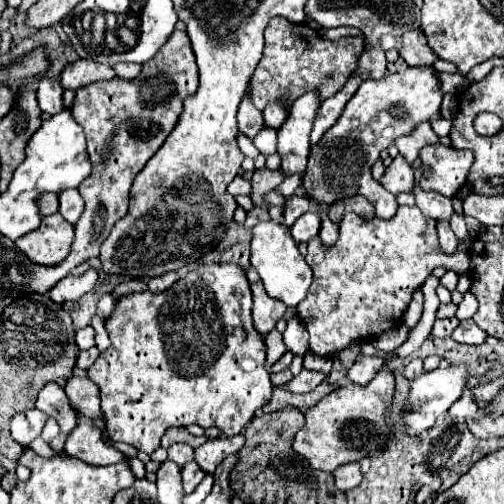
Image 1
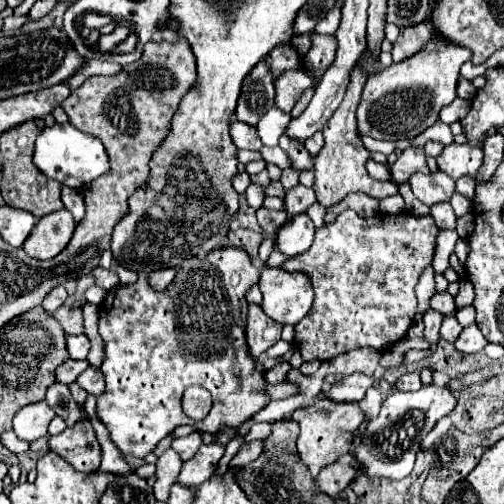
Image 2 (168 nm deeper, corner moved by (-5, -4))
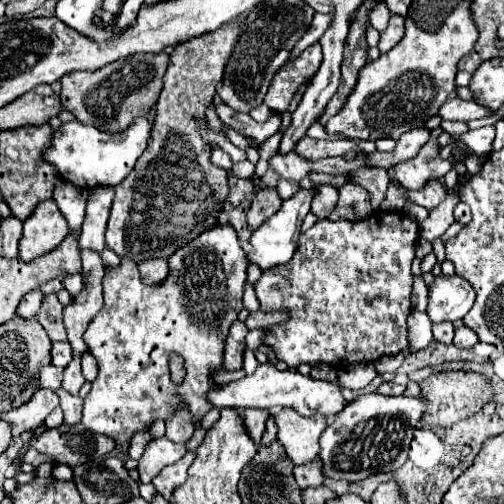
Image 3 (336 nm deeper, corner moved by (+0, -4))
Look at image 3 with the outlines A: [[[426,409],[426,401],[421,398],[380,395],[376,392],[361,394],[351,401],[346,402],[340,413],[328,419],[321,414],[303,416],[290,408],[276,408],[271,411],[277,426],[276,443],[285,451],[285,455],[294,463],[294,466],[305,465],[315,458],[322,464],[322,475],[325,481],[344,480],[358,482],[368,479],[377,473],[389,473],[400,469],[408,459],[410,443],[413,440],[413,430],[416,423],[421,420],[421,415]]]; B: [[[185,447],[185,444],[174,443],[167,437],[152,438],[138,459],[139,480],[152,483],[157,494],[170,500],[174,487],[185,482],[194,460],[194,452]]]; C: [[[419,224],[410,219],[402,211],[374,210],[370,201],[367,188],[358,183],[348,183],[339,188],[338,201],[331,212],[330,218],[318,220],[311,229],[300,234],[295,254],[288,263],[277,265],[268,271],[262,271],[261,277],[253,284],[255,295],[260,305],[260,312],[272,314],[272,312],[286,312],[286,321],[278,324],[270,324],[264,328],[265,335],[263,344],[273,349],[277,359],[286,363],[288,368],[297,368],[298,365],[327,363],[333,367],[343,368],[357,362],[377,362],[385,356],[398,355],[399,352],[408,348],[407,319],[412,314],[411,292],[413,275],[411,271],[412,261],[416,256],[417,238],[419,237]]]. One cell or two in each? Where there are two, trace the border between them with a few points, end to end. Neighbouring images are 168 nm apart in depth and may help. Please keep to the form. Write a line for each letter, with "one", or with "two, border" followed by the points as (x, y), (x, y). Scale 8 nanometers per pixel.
A: two, border (329, 419), (327, 426), (320, 433), (318, 439), (318, 457)
B: two, border (187, 450), (174, 462), (165, 466), (152, 479), (152, 482)
C: two, border (374, 211), (366, 218), (355, 221), (329, 219)

